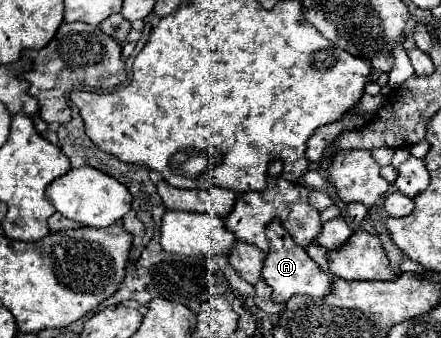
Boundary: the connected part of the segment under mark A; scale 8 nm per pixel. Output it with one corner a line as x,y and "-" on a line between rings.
274,219
266,227
266,237
270,243
270,251
264,259
262,277
272,287
272,301
286,303
292,295
308,295
308,297
324,297
332,291
332,275
324,273
308,255
306,249
296,245
292,235
282,227
280,219

